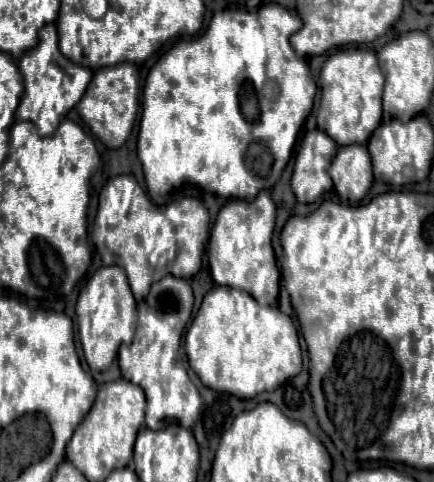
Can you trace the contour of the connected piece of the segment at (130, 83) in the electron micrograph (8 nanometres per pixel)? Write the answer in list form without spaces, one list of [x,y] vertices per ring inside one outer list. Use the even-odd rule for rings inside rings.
[[[124,62],[108,68],[100,68],[94,72],[92,82],[86,88],[86,94],[82,96],[78,104],[78,112],[82,120],[88,124],[88,128],[108,146],[108,148],[120,148],[134,126],[136,114],[138,114],[138,72],[136,66]]]

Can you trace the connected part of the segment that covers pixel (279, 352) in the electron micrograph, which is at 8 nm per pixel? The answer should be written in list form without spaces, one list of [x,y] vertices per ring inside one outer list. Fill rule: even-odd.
[[[216,286],[204,296],[185,334],[184,350],[190,368],[204,386],[238,398],[254,398],[260,392],[274,390],[302,370],[298,330],[292,318],[276,306],[258,306],[250,294],[228,286]]]

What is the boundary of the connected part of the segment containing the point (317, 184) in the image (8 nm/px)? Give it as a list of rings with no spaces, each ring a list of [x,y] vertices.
[[[312,130],[304,136],[294,160],[292,174],[292,190],[298,202],[316,202],[332,188],[332,180],[328,180],[326,170],[336,150],[338,144],[322,130]]]

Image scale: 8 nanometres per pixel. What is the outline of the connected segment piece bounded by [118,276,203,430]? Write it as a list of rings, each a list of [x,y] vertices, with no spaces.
[[[164,276],[154,282],[150,294],[142,302],[138,314],[138,328],[134,340],[126,346],[122,344],[118,350],[118,362],[122,376],[144,388],[146,394],[146,426],[152,430],[160,430],[164,420],[176,420],[184,428],[192,428],[192,424],[201,418],[203,402],[198,388],[188,378],[188,372],[179,360],[182,332],[192,314],[192,288],[188,280],[180,280],[176,276]]]

